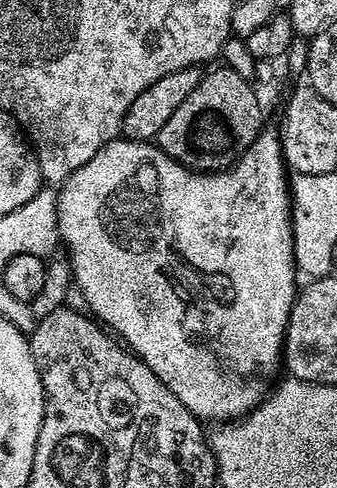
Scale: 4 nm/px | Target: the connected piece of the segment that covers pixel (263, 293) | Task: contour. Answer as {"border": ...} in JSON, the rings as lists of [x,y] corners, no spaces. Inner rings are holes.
{"border":[[[268,129],[261,130],[260,134],[256,136],[255,141],[244,150],[243,155],[231,167],[215,173],[192,171],[188,167],[183,167],[178,160],[171,159],[163,149],[156,146],[155,142],[117,137],[111,139],[102,149],[98,149],[98,153],[94,153],[94,157],[90,157],[90,161],[86,161],[86,165],[82,165],[82,169],[78,169],[66,182],[59,184],[56,208],[58,209],[60,243],[62,247],[68,250],[66,258],[68,266],[72,269],[74,287],[78,294],[84,298],[85,308],[101,324],[104,324],[109,332],[119,336],[126,344],[128,350],[137,359],[141,359],[156,374],[158,381],[162,381],[162,385],[166,385],[166,389],[170,389],[170,393],[174,393],[174,397],[178,397],[178,401],[182,401],[182,405],[186,405],[186,409],[190,409],[190,413],[195,415],[197,419],[201,421],[209,419],[212,425],[223,425],[229,421],[239,421],[244,416],[249,415],[263,401],[264,396],[268,394],[270,390],[268,378],[275,373],[276,366],[278,368],[281,366],[282,352],[284,350],[284,334],[288,328],[292,306],[298,294],[296,258],[292,256],[290,171],[285,164],[281,136],[277,132],[275,135],[274,132],[268,131]],[[144,255],[160,255],[160,257],[164,257],[164,255],[208,255],[208,259],[210,259],[208,263],[212,263],[212,259],[218,259],[218,265],[222,265],[222,269],[224,269],[224,265],[228,265],[228,269],[232,269],[230,265],[234,265],[232,271],[240,273],[240,277],[246,279],[246,287],[248,287],[248,295],[246,295],[248,299],[246,299],[246,303],[244,303],[244,307],[240,311],[244,315],[238,315],[238,321],[228,321],[226,315],[216,317],[214,325],[206,323],[204,327],[214,327],[214,329],[206,329],[206,331],[212,331],[212,333],[218,333],[218,335],[204,335],[204,337],[190,335],[190,333],[198,331],[198,329],[190,331],[192,325],[180,325],[180,327],[174,325],[174,327],[164,327],[164,329],[158,327],[158,325],[150,327],[148,321],[142,321],[142,313],[140,313],[142,299],[134,301],[132,295],[128,299],[128,275],[142,275],[142,273],[136,273],[138,269],[134,267],[134,263],[142,263]],[[178,359],[184,359],[184,369],[182,369],[182,365],[178,365]]]}

